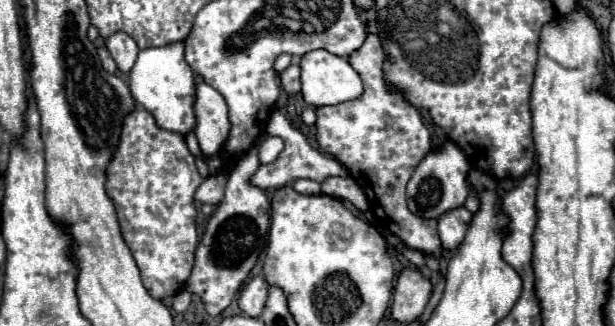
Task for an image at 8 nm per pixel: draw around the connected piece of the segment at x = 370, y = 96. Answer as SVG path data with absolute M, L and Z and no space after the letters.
M368 32L364 44L348 56L350 66L356 68L364 82L364 94L338 106L316 108L316 142L360 184L368 196L370 210L392 234L396 234L412 250L440 258L442 242L436 232L436 220L422 220L406 206L406 182L422 156L426 156L432 148L430 132L424 126L420 112L404 102L402 94L388 90L382 76L384 60L386 52L380 38Z

